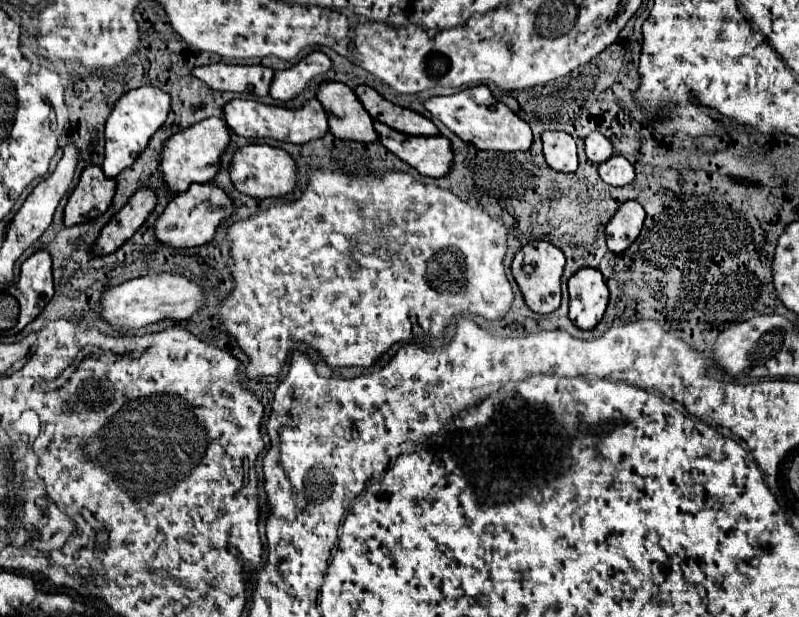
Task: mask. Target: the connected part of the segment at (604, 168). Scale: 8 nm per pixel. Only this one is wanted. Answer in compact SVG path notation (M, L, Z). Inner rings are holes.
M610 156L598 166L600 178L612 186L626 186L634 180L634 166L622 156Z

